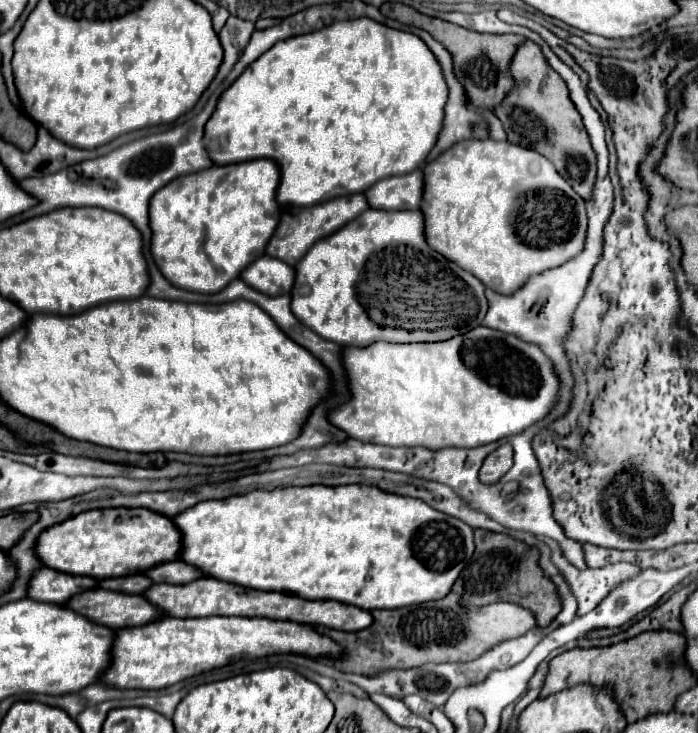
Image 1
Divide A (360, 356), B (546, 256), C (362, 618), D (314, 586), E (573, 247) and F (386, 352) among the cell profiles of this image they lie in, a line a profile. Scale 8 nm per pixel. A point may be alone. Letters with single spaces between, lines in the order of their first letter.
A F
B E
C
D

